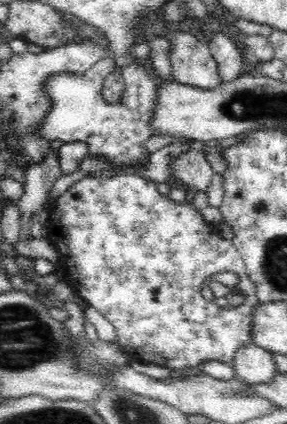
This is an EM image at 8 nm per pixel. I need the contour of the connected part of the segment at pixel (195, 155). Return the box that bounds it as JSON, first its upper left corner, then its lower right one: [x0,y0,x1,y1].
[169,150,213,192]

